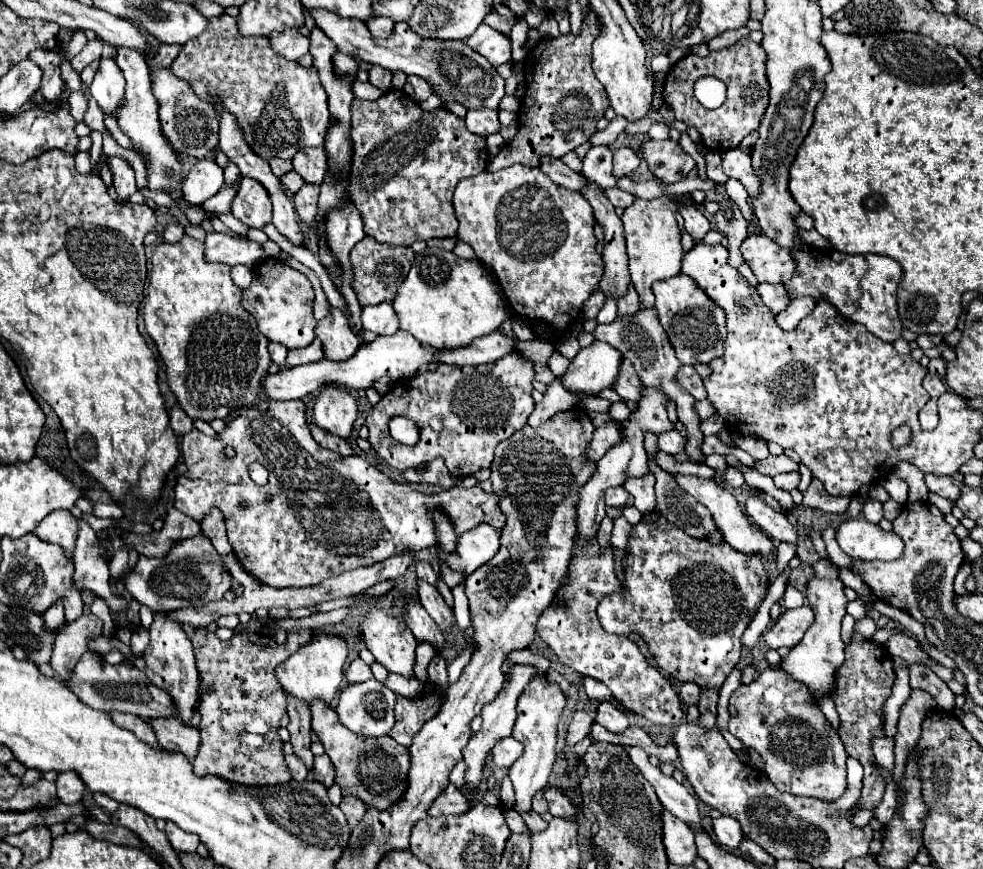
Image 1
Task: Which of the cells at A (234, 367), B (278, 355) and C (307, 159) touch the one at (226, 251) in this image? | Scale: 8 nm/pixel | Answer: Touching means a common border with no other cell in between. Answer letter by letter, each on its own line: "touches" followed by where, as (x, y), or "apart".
A: touches (213, 261)
B: apart
C: apart

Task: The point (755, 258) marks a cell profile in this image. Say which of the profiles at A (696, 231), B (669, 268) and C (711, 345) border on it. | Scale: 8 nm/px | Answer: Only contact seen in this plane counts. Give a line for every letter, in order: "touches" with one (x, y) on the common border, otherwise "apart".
A: apart
B: apart
C: apart

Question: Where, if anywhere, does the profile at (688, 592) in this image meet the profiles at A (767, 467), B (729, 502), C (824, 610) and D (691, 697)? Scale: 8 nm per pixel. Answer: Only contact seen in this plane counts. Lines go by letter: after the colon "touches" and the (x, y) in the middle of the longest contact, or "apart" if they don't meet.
A: apart
B: touches (741, 550)
C: apart
D: touches (694, 683)

